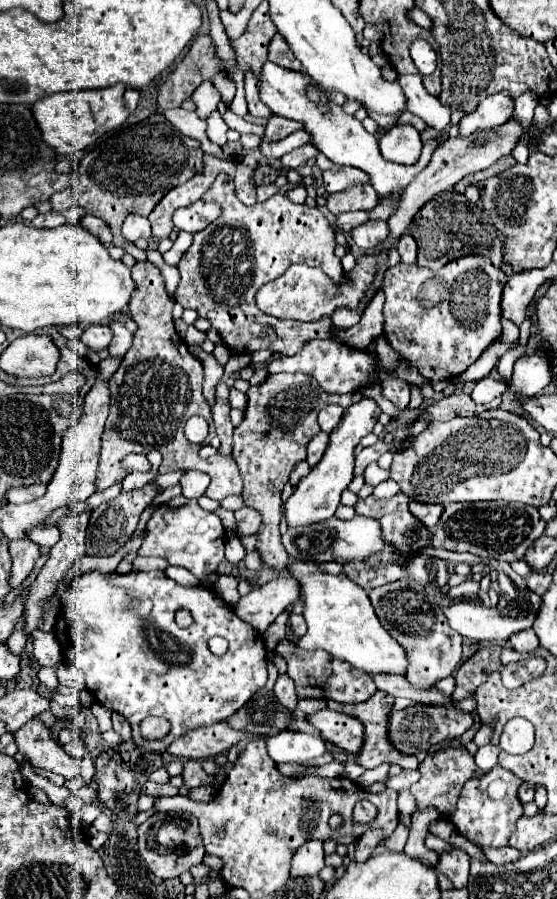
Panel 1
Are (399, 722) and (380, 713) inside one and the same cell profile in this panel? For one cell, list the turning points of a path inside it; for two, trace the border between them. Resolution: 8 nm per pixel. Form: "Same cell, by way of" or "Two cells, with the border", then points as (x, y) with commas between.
Two cells, with the border (393, 711), (392, 715), (390, 716), (390, 740), (392, 741), (392, 744), (395, 744), (395, 747), (404, 754), (416, 755)

